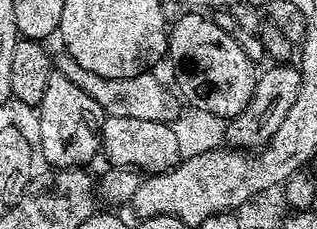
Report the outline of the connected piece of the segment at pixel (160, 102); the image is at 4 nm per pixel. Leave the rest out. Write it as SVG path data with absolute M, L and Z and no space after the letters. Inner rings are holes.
M64 53L52 56L56 74L67 77L69 81L79 85L91 101L101 106L102 112L108 117L131 117L138 121L159 121L173 125L183 110L178 96L173 95L153 76L153 73L136 75L135 77L99 77L99 73L91 73L91 69L83 69L75 57Z

